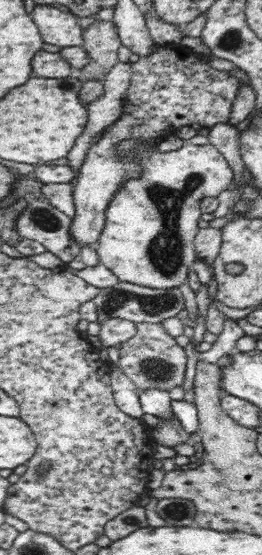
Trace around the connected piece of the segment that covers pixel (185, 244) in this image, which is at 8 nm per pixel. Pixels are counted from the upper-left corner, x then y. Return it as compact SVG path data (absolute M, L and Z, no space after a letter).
M124 141L120 143L118 148L120 150L126 150L128 154L133 154L133 157L139 155L141 157L141 164L144 166L144 171L142 171L142 177L136 181L128 181L124 187L118 190L118 193L114 195L112 201L108 204L107 210L105 211L105 226L100 234L99 239L92 245L98 255L98 264L108 268L112 271L114 275L118 278L120 282L126 282L134 285L139 285L142 287L150 288L153 290L167 290L172 288L179 288L186 284L188 280L188 272L194 260L197 259L195 251L195 235L198 233L198 225L196 222L200 219L200 210L198 205L200 205L200 200L204 197L217 197L223 191L226 191L230 186L234 184L234 170L230 168L230 164L227 159L212 145L191 145L185 143L182 149L178 151L170 151L170 153L160 153L157 146L154 149L141 149L135 141Z

